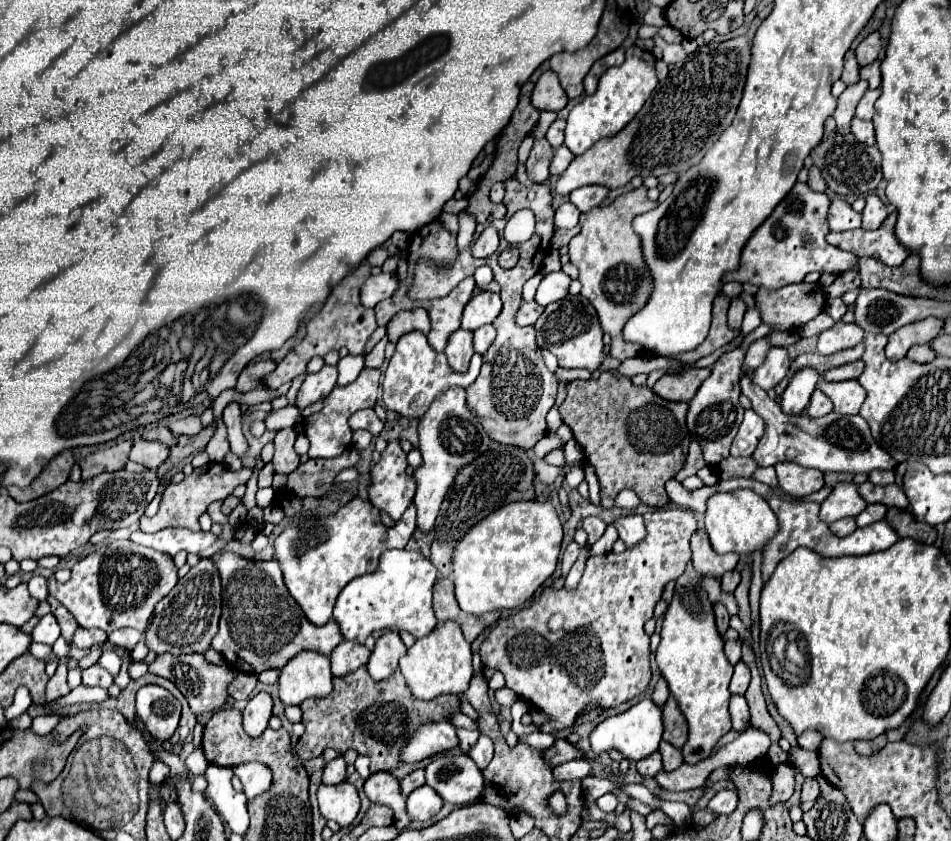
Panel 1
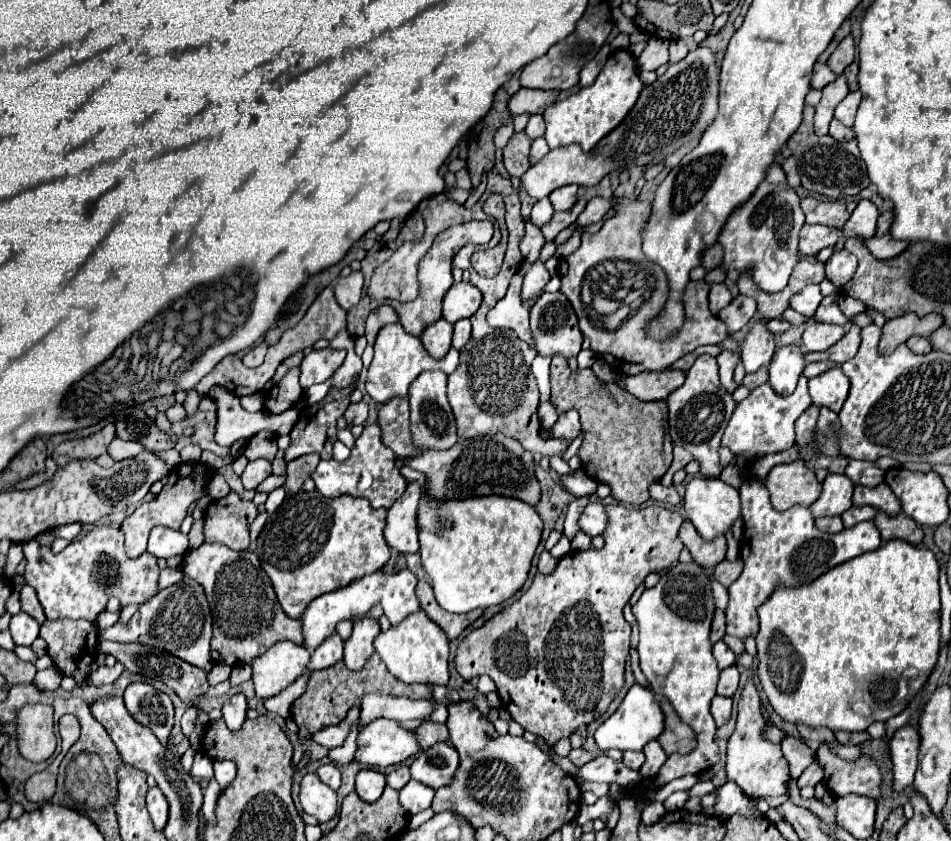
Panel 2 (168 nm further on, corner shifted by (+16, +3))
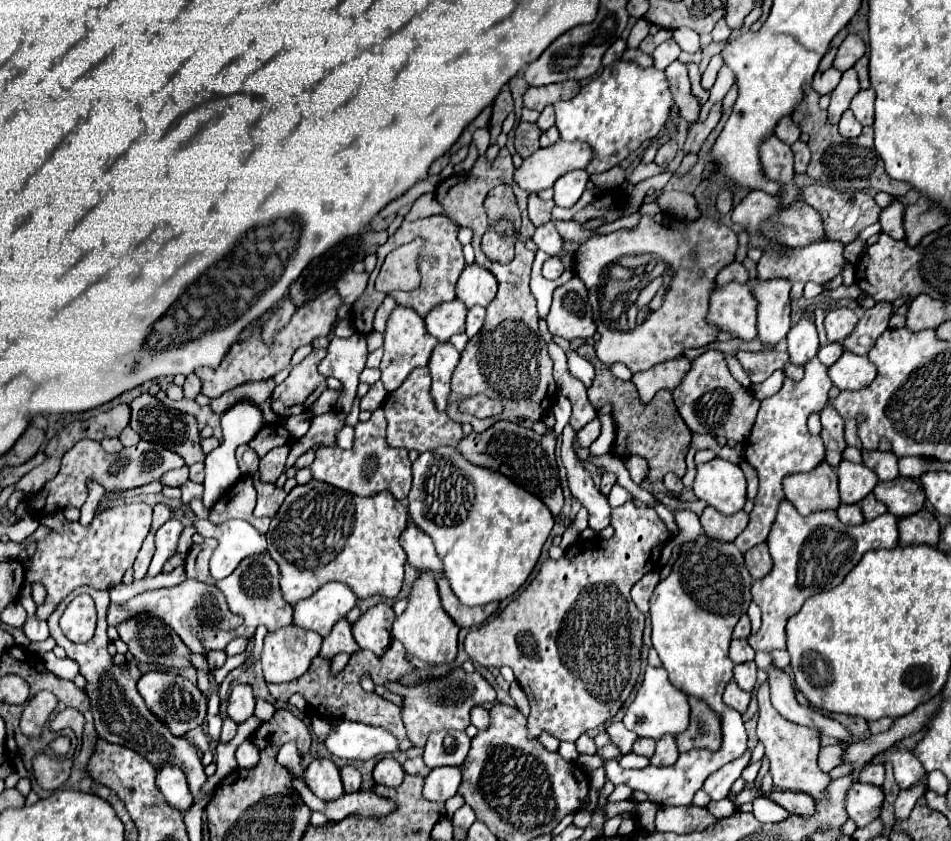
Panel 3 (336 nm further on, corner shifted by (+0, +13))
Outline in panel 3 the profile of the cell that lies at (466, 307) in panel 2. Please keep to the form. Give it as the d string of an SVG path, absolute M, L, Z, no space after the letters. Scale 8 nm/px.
M472 263L464 267L456 283L456 297L464 301L466 307L474 307L474 305L486 307L494 299L496 289L498 289L496 277L478 263Z

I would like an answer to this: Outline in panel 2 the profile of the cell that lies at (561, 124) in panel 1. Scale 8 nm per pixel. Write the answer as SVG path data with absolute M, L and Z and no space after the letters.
M532 115L528 125L526 125L526 135L534 141L538 137L544 137L546 133L546 123L544 123L544 117L542 115Z

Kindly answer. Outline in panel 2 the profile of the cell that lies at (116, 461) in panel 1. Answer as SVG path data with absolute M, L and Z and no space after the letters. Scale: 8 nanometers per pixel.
M110 423L102 431L90 435L90 437L72 439L72 441L58 445L52 453L52 459L56 461L58 467L66 465L72 459L96 459L96 457L106 453L106 449L108 449L108 445L112 443L114 437L116 437L116 429Z

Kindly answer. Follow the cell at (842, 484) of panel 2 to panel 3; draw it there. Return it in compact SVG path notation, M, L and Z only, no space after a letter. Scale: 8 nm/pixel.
M842 461L838 465L838 479L842 503L860 503L878 483L878 477L872 469L850 461Z

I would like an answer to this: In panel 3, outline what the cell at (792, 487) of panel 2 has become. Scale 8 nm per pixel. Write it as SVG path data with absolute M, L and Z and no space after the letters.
M826 461L810 473L788 475L784 479L784 493L786 499L804 517L816 511L840 507L838 475Z

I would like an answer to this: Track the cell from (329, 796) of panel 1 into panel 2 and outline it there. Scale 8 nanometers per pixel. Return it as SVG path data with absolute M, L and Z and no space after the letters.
M308 773L300 783L300 805L308 815L314 815L320 823L326 823L338 811L336 791L324 785L314 773Z

